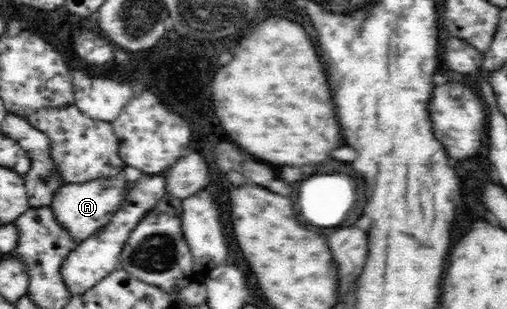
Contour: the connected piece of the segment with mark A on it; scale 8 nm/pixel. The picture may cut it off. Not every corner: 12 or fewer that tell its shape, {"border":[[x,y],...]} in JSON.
{"border":[[124,171],[60,186],[49,208],[74,244],[113,218]]}

